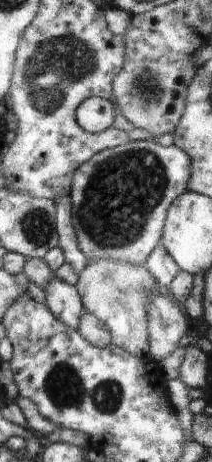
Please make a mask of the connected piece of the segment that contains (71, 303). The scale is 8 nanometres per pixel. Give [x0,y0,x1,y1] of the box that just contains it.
[44,277,85,331]

